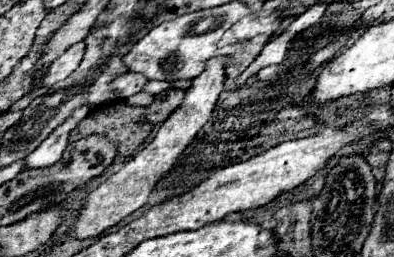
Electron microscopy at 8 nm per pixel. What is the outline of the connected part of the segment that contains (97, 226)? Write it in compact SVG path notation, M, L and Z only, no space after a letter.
M215 56L207 60L205 70L191 80L191 86L185 90L181 106L169 114L169 118L157 130L155 138L137 156L133 156L119 172L111 174L103 184L99 184L93 192L85 196L81 214L73 224L73 232L77 238L99 236L103 230L121 222L125 216L133 214L137 208L141 208L147 202L149 192L159 182L159 178L171 170L177 156L191 144L195 134L209 120L213 106L225 86L225 58L227 56L219 56L219 58Z

